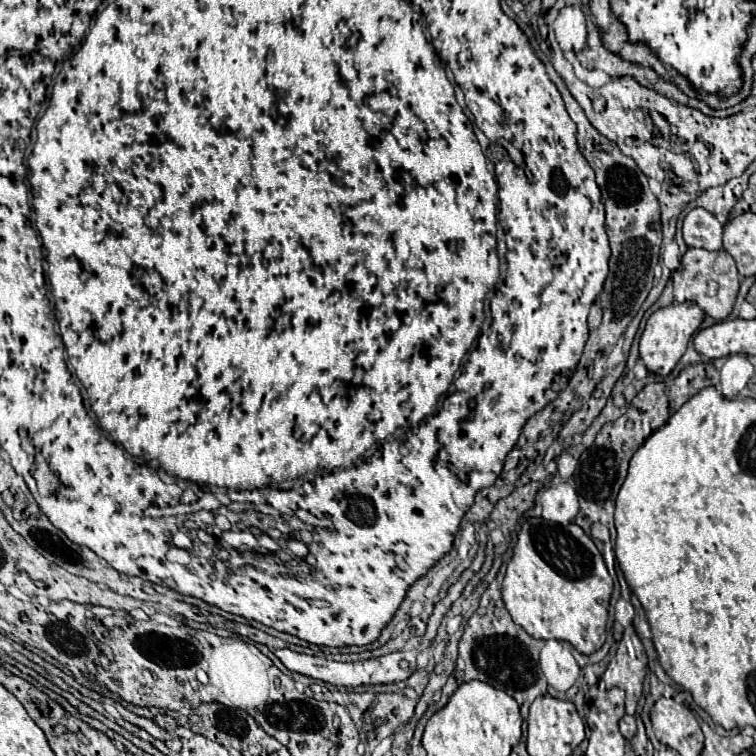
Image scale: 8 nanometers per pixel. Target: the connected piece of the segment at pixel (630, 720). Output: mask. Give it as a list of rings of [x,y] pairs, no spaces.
[[[625,715],[625,717],[619,721],[619,729],[625,739],[631,739],[631,737],[633,737],[637,731],[635,717],[631,715]]]

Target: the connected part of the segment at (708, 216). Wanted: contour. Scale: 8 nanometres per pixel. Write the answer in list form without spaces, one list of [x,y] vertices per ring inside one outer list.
[[[695,207],[683,219],[683,239],[689,247],[703,247],[709,251],[721,249],[723,225],[715,219],[713,213]]]

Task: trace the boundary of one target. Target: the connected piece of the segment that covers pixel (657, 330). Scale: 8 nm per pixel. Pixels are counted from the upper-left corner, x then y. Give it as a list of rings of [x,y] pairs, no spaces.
[[[691,301],[671,303],[669,307],[657,309],[647,319],[645,331],[643,331],[641,341],[639,341],[639,353],[641,353],[641,359],[647,365],[647,369],[661,375],[661,377],[667,377],[673,371],[673,367],[677,365],[677,361],[683,357],[687,343],[689,343],[691,335],[697,331],[697,327],[701,325],[703,317],[705,317],[703,309],[697,303],[691,303]]]

